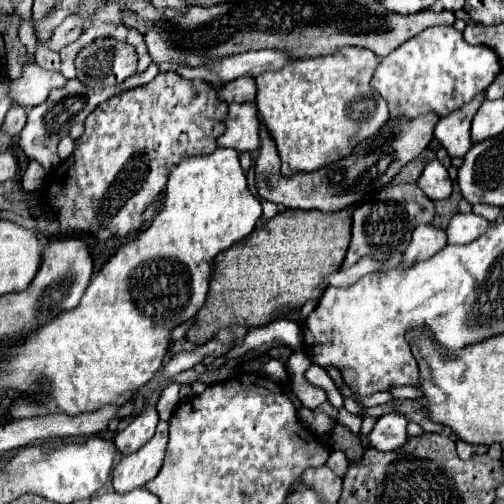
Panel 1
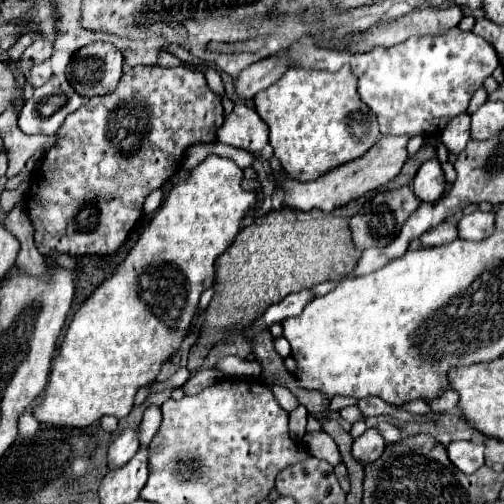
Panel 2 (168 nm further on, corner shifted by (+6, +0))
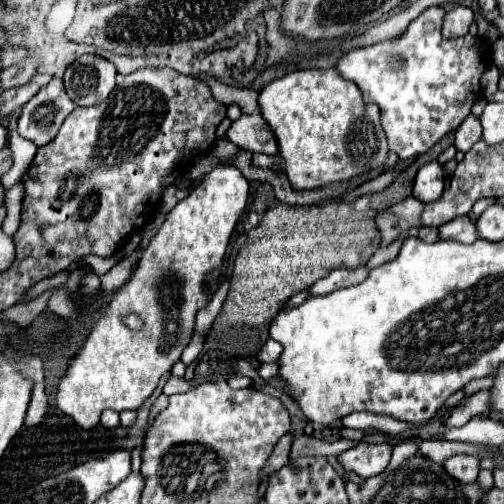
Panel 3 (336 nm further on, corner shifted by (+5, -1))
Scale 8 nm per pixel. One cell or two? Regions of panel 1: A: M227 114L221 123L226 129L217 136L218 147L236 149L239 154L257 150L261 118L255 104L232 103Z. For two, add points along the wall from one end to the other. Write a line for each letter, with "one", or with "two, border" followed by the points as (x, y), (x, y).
A: one

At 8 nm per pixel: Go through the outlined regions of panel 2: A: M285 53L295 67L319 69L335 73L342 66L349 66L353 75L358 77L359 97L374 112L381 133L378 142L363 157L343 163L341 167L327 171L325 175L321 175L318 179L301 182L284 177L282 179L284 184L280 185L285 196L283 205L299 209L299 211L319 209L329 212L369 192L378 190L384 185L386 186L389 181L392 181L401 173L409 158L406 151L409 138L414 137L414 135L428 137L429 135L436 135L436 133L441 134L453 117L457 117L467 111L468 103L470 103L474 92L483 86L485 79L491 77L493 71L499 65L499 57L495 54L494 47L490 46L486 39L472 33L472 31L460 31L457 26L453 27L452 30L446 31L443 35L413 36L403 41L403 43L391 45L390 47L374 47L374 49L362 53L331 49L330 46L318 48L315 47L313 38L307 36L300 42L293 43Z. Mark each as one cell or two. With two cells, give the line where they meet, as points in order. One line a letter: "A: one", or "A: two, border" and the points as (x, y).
A: two, border (381, 135), (393, 134), (407, 135), (409, 137)

